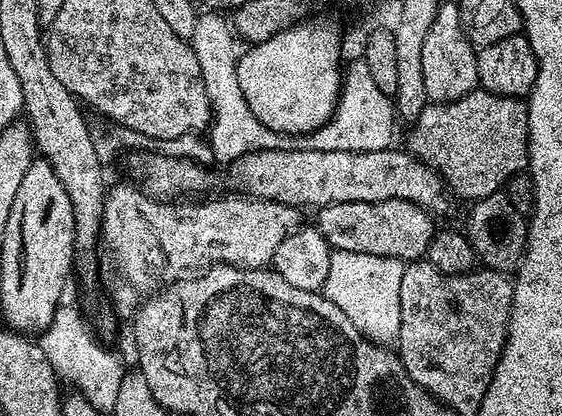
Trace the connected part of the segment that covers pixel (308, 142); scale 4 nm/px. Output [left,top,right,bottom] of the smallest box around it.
[305,56,397,152]

